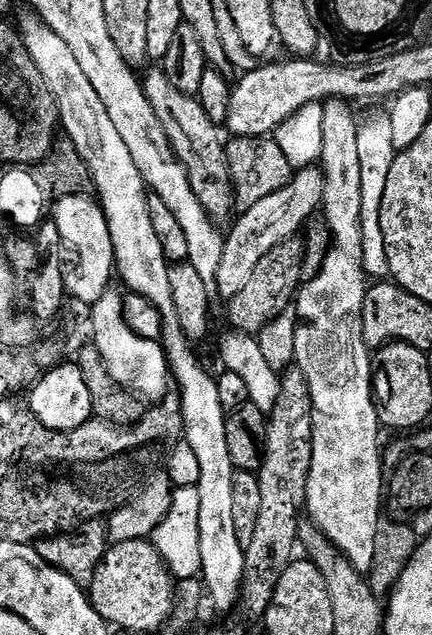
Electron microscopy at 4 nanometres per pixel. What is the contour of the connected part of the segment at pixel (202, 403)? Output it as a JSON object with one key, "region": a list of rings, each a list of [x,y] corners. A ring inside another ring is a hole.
{"region":[[[30,16],[24,19],[23,29],[21,28],[25,48],[31,53],[36,68],[49,83],[57,99],[59,123],[64,134],[65,131],[69,134],[68,142],[81,154],[89,167],[92,186],[95,191],[97,187],[96,194],[111,229],[113,257],[119,279],[130,287],[128,290],[132,294],[147,297],[147,301],[154,303],[161,310],[161,320],[165,322],[163,346],[181,400],[181,415],[185,419],[183,439],[191,445],[191,449],[195,449],[201,469],[201,479],[196,486],[199,491],[199,546],[202,553],[200,574],[208,598],[216,610],[223,613],[233,606],[237,607],[242,598],[245,547],[239,541],[235,529],[235,468],[231,461],[231,449],[227,447],[227,412],[223,401],[219,401],[217,379],[201,368],[201,363],[193,352],[196,351],[194,344],[190,343],[181,328],[175,301],[171,297],[171,264],[165,257],[161,238],[155,233],[153,211],[149,207],[151,195],[135,157],[131,157],[131,149],[119,135],[119,129],[115,129],[115,124],[107,113],[107,105],[103,105],[99,93],[95,93],[91,81],[87,81],[87,73],[83,73],[71,47],[39,16]]]}

